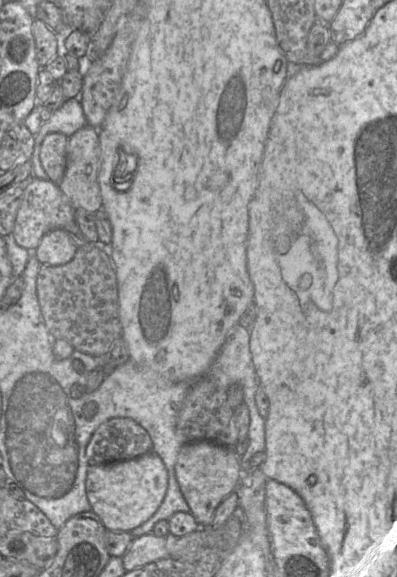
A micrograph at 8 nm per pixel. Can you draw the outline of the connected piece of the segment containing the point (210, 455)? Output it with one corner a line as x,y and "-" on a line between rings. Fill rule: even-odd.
208,440
185,443
178,453
174,472
190,513
201,528
212,524
216,509
237,489
243,475
240,457
233,447

